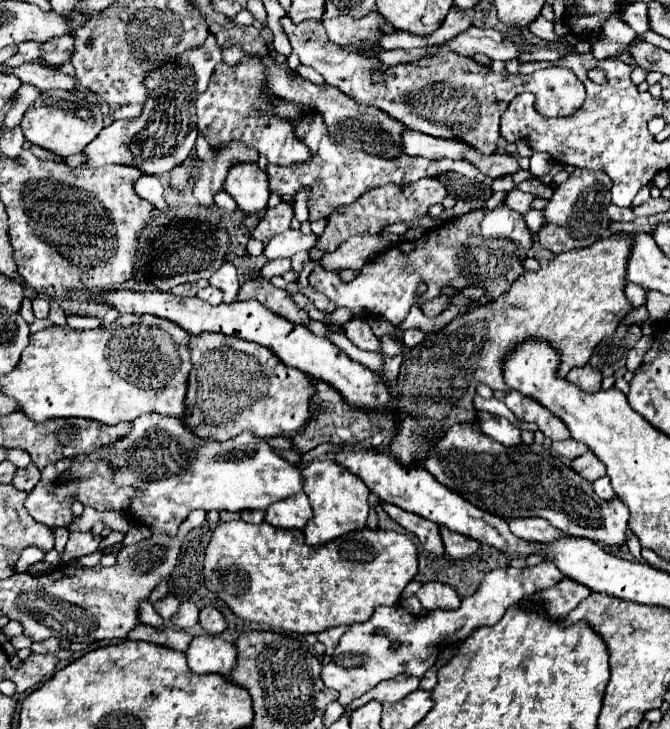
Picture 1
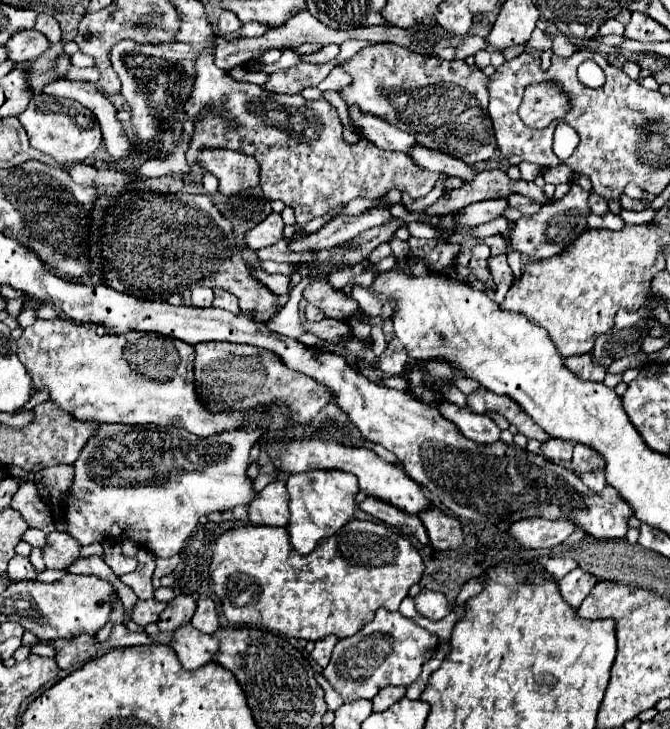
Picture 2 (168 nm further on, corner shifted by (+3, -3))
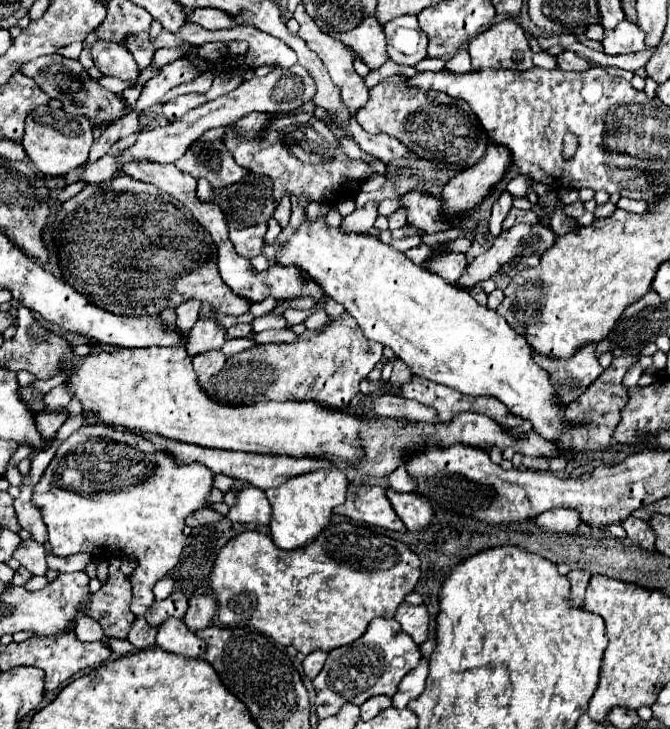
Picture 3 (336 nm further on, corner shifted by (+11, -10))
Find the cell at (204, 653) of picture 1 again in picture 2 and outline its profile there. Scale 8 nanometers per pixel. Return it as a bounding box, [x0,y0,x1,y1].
[170,625,218,671]

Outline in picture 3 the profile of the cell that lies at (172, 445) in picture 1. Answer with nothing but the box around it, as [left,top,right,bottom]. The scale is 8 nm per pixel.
[32,426,214,614]

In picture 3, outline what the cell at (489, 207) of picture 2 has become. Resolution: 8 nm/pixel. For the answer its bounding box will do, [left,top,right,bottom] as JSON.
[378,190,450,234]

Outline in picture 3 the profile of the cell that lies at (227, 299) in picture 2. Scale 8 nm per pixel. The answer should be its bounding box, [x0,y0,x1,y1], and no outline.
[184,306,226,356]

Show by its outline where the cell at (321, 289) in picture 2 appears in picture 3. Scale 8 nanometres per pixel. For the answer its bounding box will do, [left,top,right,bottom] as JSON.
[250,314,286,334]

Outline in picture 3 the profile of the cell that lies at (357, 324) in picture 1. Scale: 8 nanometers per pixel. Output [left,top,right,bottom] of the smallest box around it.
[252,328,296,344]

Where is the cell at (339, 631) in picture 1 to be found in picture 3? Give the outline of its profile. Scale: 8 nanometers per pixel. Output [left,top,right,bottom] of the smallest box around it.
[302,650,326,680]

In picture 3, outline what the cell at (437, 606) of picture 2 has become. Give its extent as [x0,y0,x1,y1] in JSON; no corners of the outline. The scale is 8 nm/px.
[394,602,430,644]

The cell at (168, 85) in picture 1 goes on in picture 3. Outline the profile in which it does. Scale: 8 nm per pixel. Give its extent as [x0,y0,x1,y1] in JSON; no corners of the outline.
[92,42,138,84]

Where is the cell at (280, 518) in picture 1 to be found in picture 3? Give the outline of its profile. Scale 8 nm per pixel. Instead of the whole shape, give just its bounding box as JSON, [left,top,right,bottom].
[226,486,272,524]

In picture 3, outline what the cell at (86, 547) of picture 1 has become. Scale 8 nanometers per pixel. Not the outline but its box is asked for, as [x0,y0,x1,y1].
[14,540,48,576]

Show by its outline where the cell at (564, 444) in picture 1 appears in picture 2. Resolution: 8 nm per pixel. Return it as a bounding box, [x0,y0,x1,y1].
[542,439,572,463]

